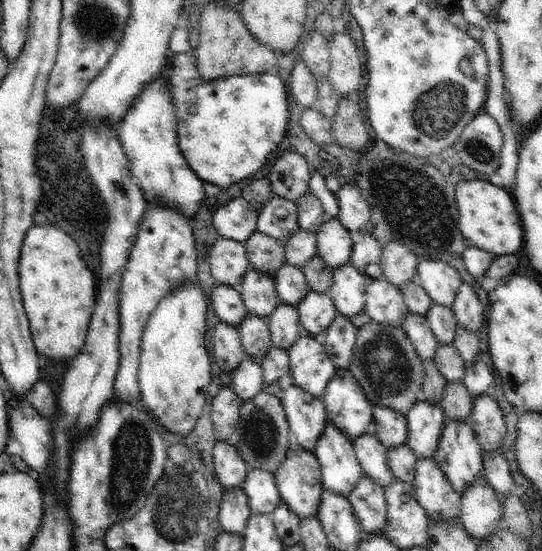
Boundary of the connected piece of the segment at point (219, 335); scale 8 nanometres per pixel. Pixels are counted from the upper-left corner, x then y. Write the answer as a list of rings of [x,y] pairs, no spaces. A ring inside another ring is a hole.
[[[219,322],[211,331],[209,340],[212,361],[226,372],[236,370],[244,356],[248,355],[242,348],[241,336],[236,326]]]

